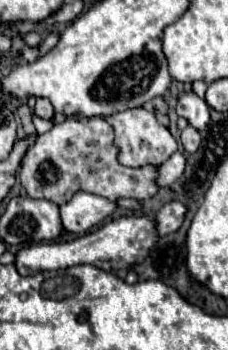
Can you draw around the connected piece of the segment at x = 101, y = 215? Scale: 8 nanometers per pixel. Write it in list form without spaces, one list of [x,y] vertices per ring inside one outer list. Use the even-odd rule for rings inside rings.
[[[85,191],[75,193],[67,203],[59,205],[63,229],[75,235],[87,233],[91,227],[99,225],[107,215],[113,213],[113,209],[113,201]]]

